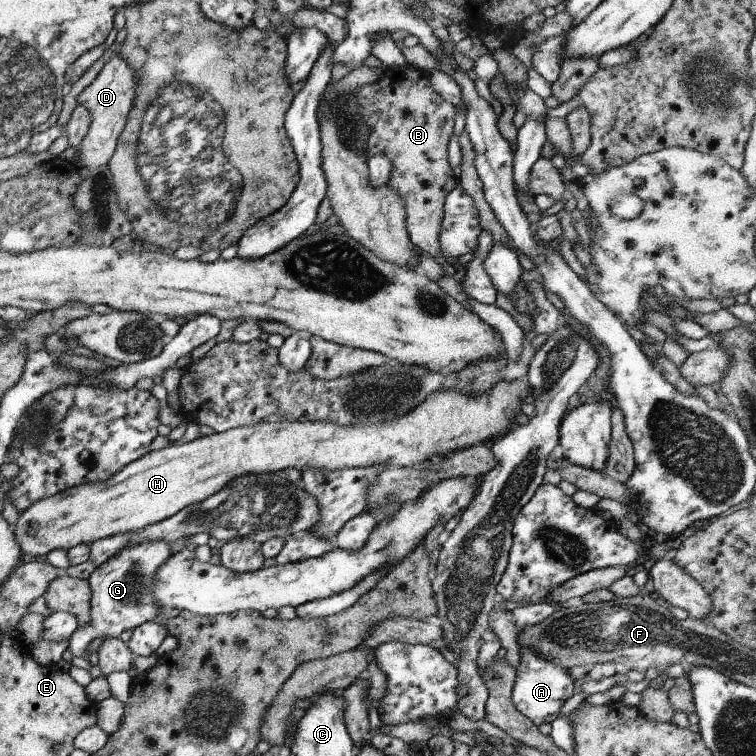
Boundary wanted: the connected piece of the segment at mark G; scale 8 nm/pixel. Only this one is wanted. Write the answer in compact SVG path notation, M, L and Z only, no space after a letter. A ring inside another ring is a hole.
M145 542L139 546L125 546L103 564L94 567L89 574L90 588L89 622L79 626L68 638L68 647L72 656L87 657L87 646L99 636L117 637L125 630L133 630L140 624L153 621L157 615L165 613L165 608L157 606L153 598L152 584L155 584L155 572L161 564L171 558L169 542Z

